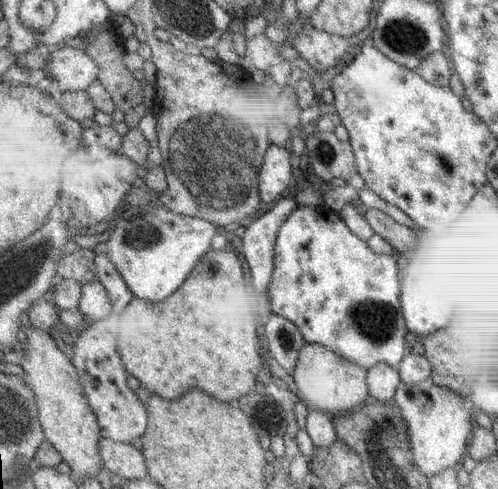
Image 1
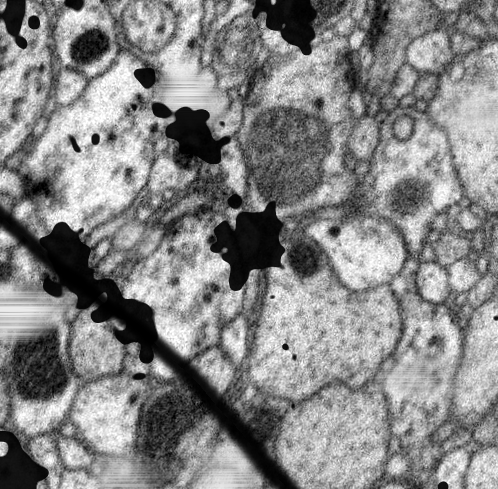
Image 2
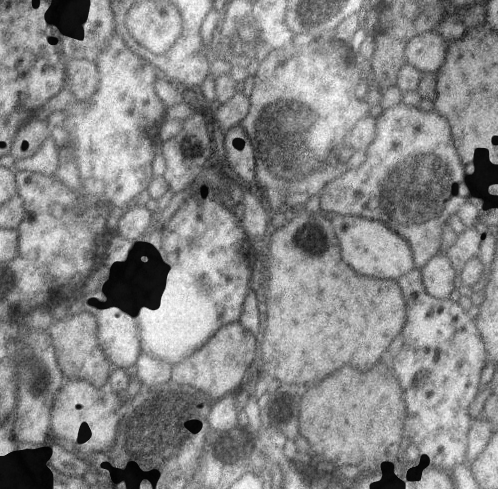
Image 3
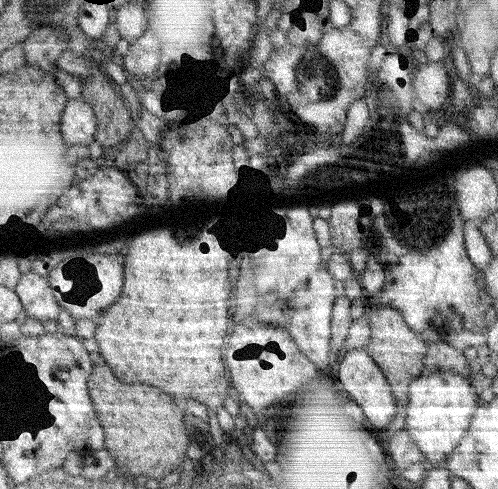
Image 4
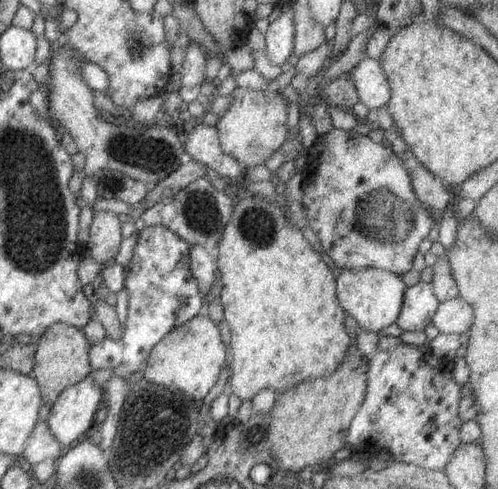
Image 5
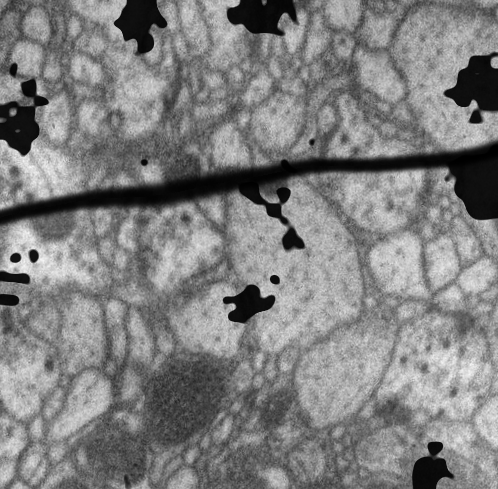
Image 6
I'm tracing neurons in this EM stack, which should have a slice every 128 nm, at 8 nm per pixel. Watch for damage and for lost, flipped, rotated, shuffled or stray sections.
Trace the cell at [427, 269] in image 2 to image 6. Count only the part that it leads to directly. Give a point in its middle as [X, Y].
[441, 262]

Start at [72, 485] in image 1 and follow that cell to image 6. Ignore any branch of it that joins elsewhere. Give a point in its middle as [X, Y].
[492, 421]

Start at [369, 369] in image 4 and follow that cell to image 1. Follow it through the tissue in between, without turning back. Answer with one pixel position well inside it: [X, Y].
[417, 149]

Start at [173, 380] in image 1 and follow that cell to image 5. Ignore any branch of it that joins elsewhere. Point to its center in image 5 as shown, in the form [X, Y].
[279, 296]

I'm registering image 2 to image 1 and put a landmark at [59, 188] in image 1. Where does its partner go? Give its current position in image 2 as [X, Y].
[457, 166]

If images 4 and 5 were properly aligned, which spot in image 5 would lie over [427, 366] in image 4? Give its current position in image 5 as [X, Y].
[25, 374]

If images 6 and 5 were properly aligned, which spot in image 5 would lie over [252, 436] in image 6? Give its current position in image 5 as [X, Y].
[225, 466]

